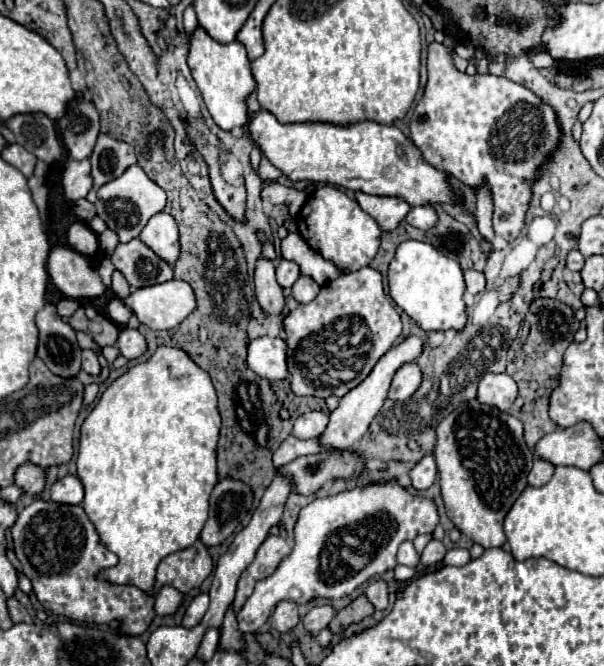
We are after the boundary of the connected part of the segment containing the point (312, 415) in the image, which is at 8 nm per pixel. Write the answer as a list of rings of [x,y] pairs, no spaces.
[[[308,412],[302,414],[294,422],[294,436],[300,440],[310,440],[310,438],[320,438],[324,434],[324,428],[328,426],[328,416],[324,412]]]

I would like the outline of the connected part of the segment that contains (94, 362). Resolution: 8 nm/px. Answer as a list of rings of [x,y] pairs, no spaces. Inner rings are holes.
[[[84,350],[84,352],[82,352],[82,368],[84,368],[84,372],[88,372],[88,374],[92,374],[92,376],[98,376],[98,374],[100,374],[98,356],[96,356],[92,350]]]

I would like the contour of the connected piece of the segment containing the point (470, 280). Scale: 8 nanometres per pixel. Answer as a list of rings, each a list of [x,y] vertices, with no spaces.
[[[464,270],[464,280],[466,280],[466,290],[470,294],[480,294],[486,286],[486,278],[482,272],[476,270]]]

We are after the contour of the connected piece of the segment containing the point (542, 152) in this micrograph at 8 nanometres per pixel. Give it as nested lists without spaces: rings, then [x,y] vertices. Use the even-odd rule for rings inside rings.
[[[432,42],[428,46],[428,84],[410,122],[410,140],[422,150],[430,164],[448,170],[462,184],[478,186],[486,180],[494,198],[494,232],[506,242],[512,242],[524,226],[530,202],[530,184],[538,176],[538,166],[544,164],[558,148],[560,126],[556,112],[528,88],[510,82],[504,76],[468,76],[466,72],[458,72],[452,62],[452,48]]]

